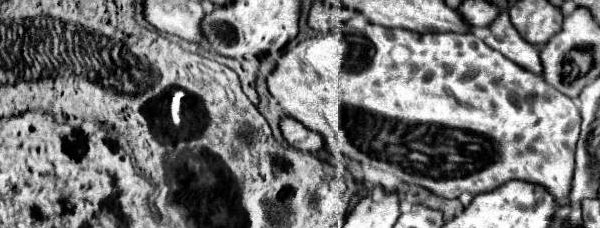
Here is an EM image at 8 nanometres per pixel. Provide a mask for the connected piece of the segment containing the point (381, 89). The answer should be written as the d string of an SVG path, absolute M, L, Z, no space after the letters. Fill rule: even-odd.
M371 23L365 29L351 27L351 31L337 31L337 33L333 31L327 35L317 35L317 37L311 37L311 39L299 43L297 47L293 47L289 53L285 53L279 59L277 69L269 77L269 91L279 101L279 105L283 107L283 111L289 117L297 119L307 129L319 133L325 139L325 143L329 145L329 149L333 151L333 155L345 155L345 157L357 159L359 163L369 163L375 169L379 169L379 165L383 165L385 169L389 167L389 171L397 179L401 179L405 183L421 185L439 197L455 199L463 191L469 191L471 195L479 195L479 193L491 191L511 179L521 179L521 181L543 185L557 199L557 203L561 207L565 207L569 201L567 197L569 197L573 167L575 167L575 145L579 139L579 125L581 125L581 115L579 115L577 105L569 97L561 95L557 89L549 87L549 83L545 83L543 77L533 75L533 73L517 67L513 61L505 59L501 53L487 47L485 41L481 41L473 33L469 33L469 35L467 33L465 35L425 33L423 35L423 33L413 33L413 31L405 31L405 29L389 29L389 27ZM325 75L327 75L327 87L329 87L329 103L317 103L317 99L321 97L321 95L317 95L317 87L321 89L321 81L325 81Z

